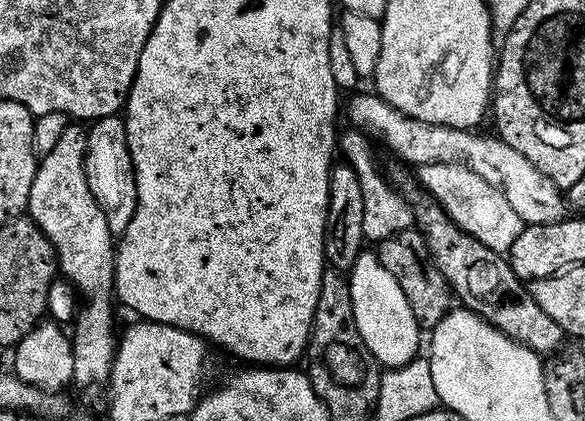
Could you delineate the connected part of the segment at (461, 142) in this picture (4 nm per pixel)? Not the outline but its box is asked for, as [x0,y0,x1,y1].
[348,94,566,225]

